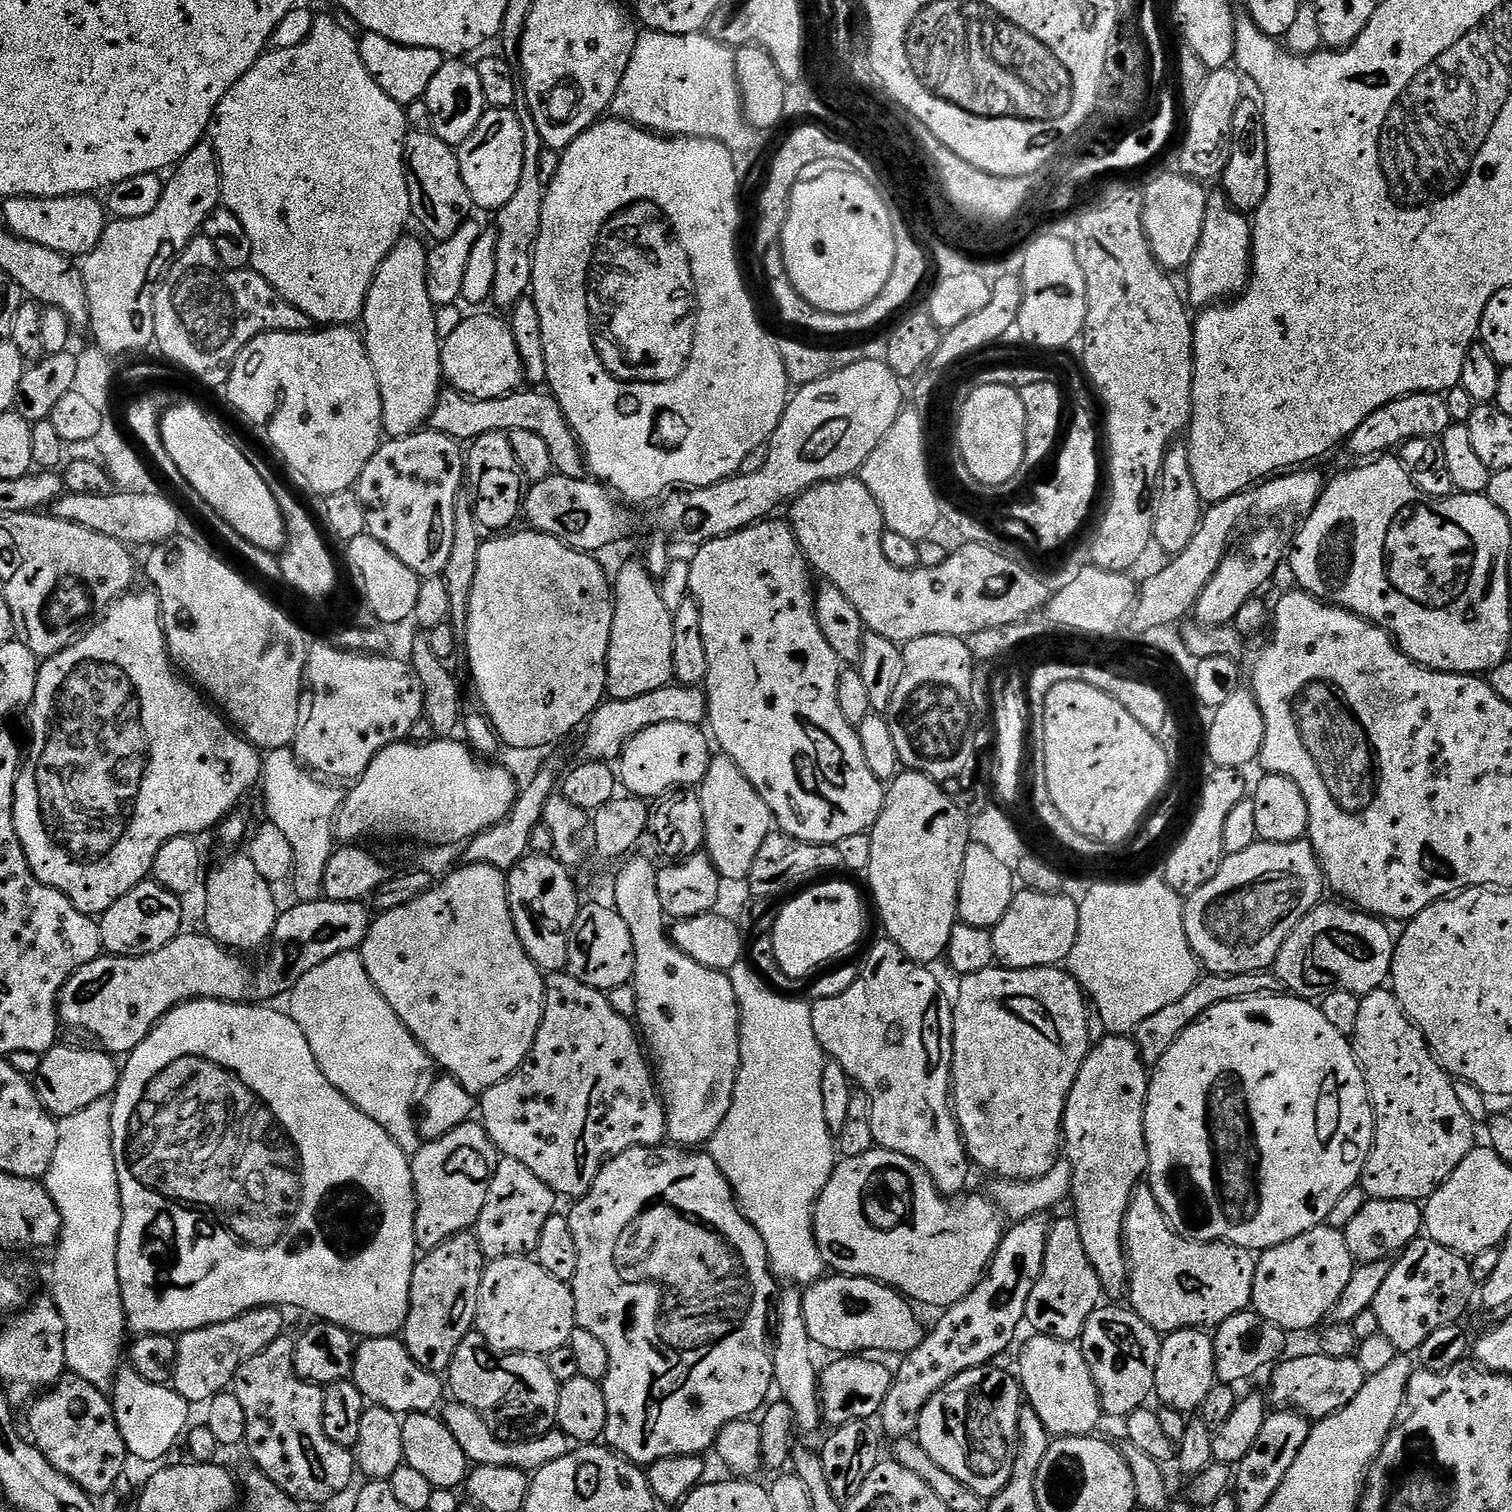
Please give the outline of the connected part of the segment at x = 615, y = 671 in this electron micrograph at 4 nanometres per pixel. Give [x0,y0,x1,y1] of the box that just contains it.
[606,560,673,700]

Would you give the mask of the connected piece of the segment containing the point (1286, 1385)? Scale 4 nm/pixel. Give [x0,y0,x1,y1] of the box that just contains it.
[1271,1354,1366,1422]

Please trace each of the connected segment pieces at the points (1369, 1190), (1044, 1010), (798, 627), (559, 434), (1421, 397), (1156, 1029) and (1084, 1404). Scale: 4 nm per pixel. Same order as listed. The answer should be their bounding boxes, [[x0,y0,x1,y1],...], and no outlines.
[[1354,987,1478,1201],[950,966,1090,1180],[689,518,885,844],[431,390,585,479],[1346,392,1453,458],[1134,970,1284,1066],[1018,1334,1102,1437]]

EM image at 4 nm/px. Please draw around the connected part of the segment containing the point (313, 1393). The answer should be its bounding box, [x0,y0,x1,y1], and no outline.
[230,1334,357,1505]

